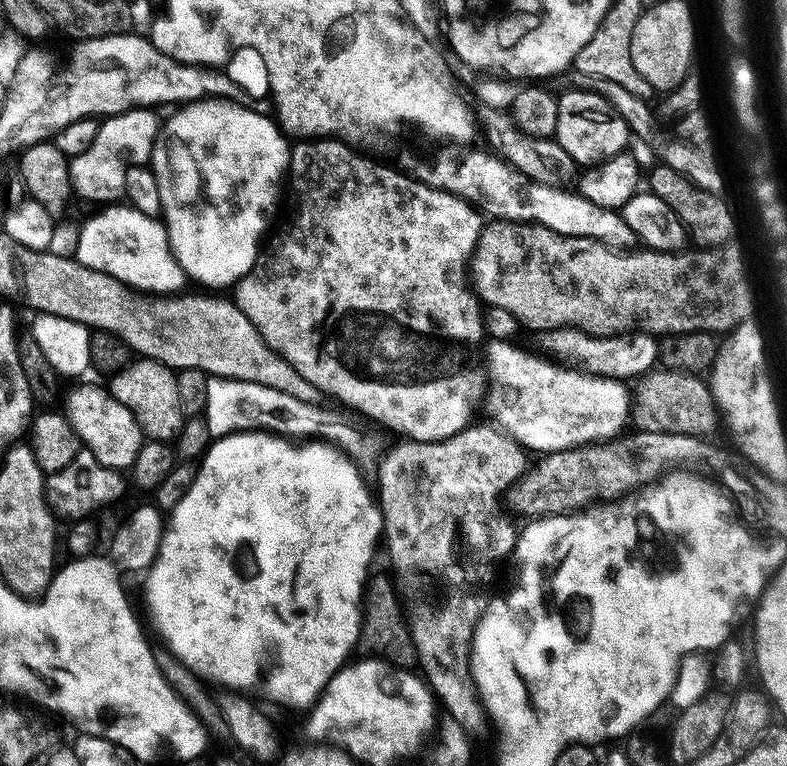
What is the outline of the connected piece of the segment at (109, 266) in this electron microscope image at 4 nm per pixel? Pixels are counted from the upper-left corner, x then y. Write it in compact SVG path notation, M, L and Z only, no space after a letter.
M108 206L105 212L82 224L74 259L82 266L113 276L133 290L176 294L186 277L168 245L168 231L157 217L142 214L134 207Z

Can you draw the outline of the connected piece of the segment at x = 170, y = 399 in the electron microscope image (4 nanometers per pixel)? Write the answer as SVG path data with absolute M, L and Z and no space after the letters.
M147 358L133 359L122 371L111 377L110 391L113 398L122 402L138 422L140 431L152 442L172 442L181 433L185 423L182 406L178 402L178 382L176 372Z

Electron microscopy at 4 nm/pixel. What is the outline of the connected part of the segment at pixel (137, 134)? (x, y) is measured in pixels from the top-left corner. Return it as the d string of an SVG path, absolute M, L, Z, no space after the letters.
M132 108L129 112L119 112L117 116L107 117L107 119L101 123L98 134L94 134L94 142L90 142L90 146L86 150L82 150L82 154L71 157L68 162L68 173L70 174L72 190L77 197L80 195L84 200L108 200L104 202L116 202L119 201L116 199L121 199L121 197L124 196L124 183L126 182L126 174L129 170L137 166L147 165L152 159L152 147L156 144L156 138L158 135L158 120L156 124L156 116L154 113L155 111L153 111L152 108Z

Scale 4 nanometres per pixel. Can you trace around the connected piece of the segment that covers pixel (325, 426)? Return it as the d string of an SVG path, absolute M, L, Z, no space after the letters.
M212 378L206 386L206 406L202 414L209 424L212 438L232 436L235 432L267 432L280 438L302 436L298 438L327 438L332 442L340 442L336 440L343 438L343 426L335 424L322 409L314 407L307 400L282 394L282 390L270 390L270 386Z

